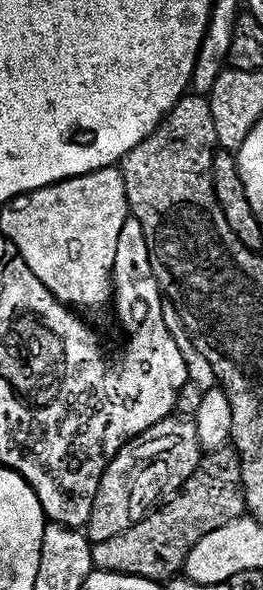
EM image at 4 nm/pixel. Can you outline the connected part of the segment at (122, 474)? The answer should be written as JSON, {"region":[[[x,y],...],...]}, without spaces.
{"region":[[[169,419],[164,422],[164,429],[165,437],[145,435],[130,441],[121,448],[119,455],[115,455],[115,459],[107,467],[103,479],[99,481],[99,495],[95,495],[95,507],[91,511],[91,519],[87,526],[87,536],[93,545],[107,543],[107,539],[115,539],[115,535],[123,535],[123,531],[138,525],[170,492],[169,488],[173,488],[173,491],[180,490],[185,481],[191,479],[191,475],[199,467],[203,450],[197,438],[196,424],[189,419]]]}

